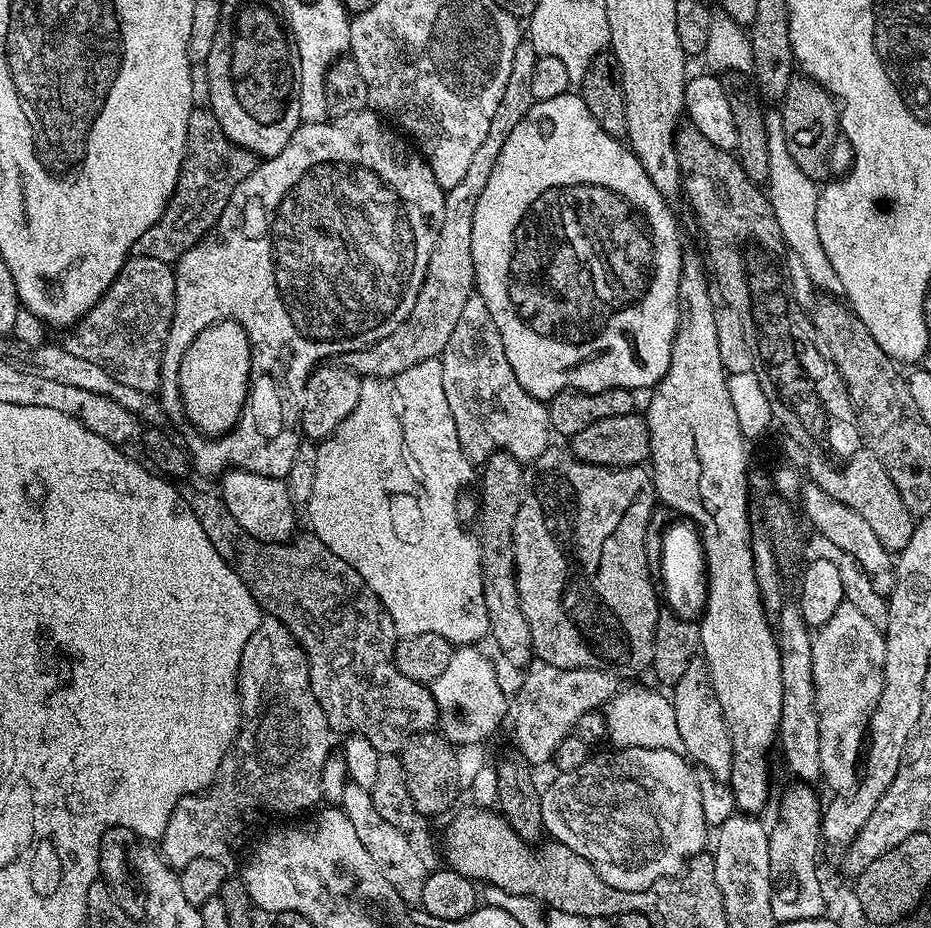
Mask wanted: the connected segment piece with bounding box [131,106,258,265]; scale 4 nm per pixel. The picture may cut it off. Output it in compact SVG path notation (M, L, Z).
M193 107L186 122L186 134L186 155L174 194L158 222L154 222L154 226L150 226L150 230L146 230L146 234L132 244L132 256L158 258L158 262L175 265L182 254L203 240L218 218L222 218L222 210L226 210L226 202L230 202L230 194L234 194L238 182L254 174L258 163L256 155L231 140L222 130L216 115L207 107Z

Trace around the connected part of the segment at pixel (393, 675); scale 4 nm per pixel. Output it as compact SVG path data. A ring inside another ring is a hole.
M185 487L182 495L190 510L194 510L202 530L206 530L206 538L210 538L214 550L218 550L218 554L222 554L222 558L236 571L238 578L246 582L246 590L250 590L254 602L258 602L261 613L278 616L299 642L300 649L308 659L312 693L314 698L318 698L318 706L322 706L326 722L332 729L340 734L365 736L374 750L381 754L396 754L414 734L431 732L437 727L438 705L431 687L396 671L396 663L392 661L393 641L384 640L384 636L397 635L396 624L386 606L382 606L380 599L364 583L362 574L358 574L354 566L342 562L338 554L334 554L317 536L311 534L293 535L290 542L283 544L267 544L246 534L246 530L234 522L234 514L226 510L224 500L215 491Z

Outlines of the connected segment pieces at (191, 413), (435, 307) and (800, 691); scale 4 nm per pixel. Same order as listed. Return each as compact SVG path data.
M239 319L217 320L184 351L180 367L180 404L197 433L219 438L240 420L252 378L252 344Z
M521 39L514 54L514 66L510 66L506 94L502 94L502 102L498 102L498 110L490 122L490 131L486 133L482 146L478 146L478 151L474 153L462 182L458 182L458 186L449 188L444 193L442 226L434 250L430 254L430 262L426 266L426 274L418 290L414 310L410 310L402 326L398 326L394 334L386 334L386 338L374 342L361 352L347 353L347 367L357 376L388 380L391 376L402 374L402 370L410 370L410 366L437 359L443 353L446 342L450 342L450 334L454 334L454 325L458 323L458 317L462 314L462 306L466 306L466 298L474 294L476 275L474 258L470 254L474 206L478 206L478 194L486 190L486 181L494 171L494 162L498 162L498 154L502 154L502 146L506 146L506 138L510 138L510 130L514 130L514 126L518 126L518 122L522 122L524 115L532 109L534 101L530 94L530 77L534 74L536 57L531 40Z
M785 603L778 614L778 643L782 666L782 714L778 729L778 750L784 755L788 768L800 782L816 782L821 779L818 756L818 710L814 694L812 673L812 637L808 623L802 618L799 603Z

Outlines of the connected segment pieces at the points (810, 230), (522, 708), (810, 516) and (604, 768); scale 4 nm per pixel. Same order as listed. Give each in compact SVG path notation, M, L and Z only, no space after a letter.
M769 111L764 117L764 124L768 128L768 139L772 141L766 195L774 210L774 218L778 218L778 230L782 230L785 249L796 256L798 262L802 262L809 281L821 293L840 294L842 282L838 282L838 274L834 274L834 266L830 266L830 258L826 258L826 250L822 250L822 242L818 239L816 211L820 188L817 181L811 180L802 170L802 166L794 162L786 142L786 130L782 130L779 111Z
M540 664L524 675L515 698L512 698L512 720L514 716L515 747L534 768L546 763L562 740L575 731L580 719L588 712L604 707L620 686L613 673L590 667Z
M805 483L801 487L798 500L804 506L804 512L802 508L803 519L807 523L809 520L837 548L837 553L854 558L854 562L858 562L858 566L862 566L862 570L870 578L874 590L888 597L896 581L894 556L886 550L886 546L882 546L882 542L878 542L878 534L874 534L872 527L860 515L854 514L850 506L838 502L838 498L832 498L817 484Z
M645 748L611 751L590 757L585 764L562 773L548 789L543 789L540 805L544 831L555 843L570 846L574 854L582 854L610 886L627 892L643 892L665 878L683 873L688 861L701 855L707 844L709 847L710 829L706 814L702 814L698 778L693 765L681 753Z

